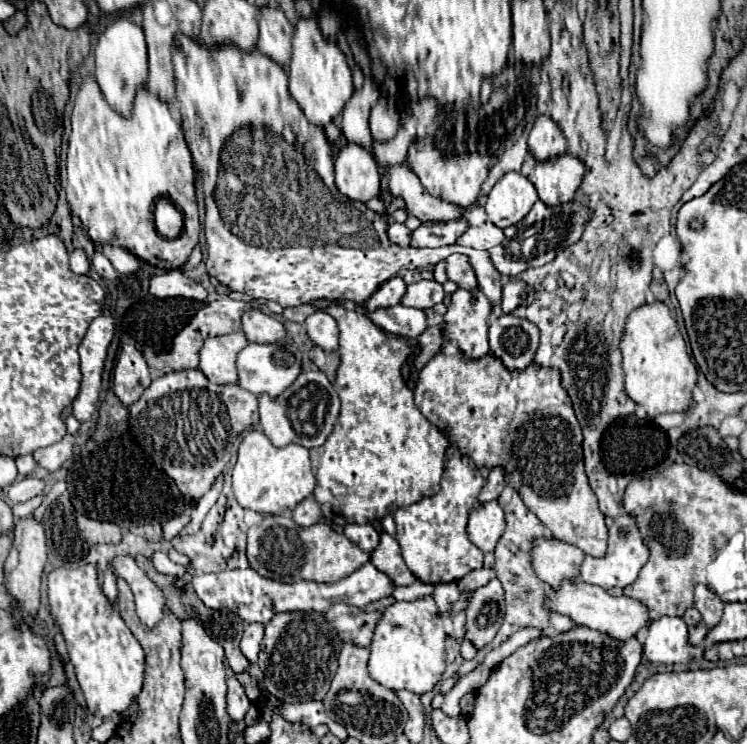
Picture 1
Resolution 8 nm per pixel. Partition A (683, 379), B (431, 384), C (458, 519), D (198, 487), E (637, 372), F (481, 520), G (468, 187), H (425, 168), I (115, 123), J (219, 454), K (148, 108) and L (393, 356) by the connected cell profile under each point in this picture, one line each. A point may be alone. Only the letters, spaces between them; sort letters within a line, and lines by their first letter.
A E
B
C
D J
F
G H
I K
L

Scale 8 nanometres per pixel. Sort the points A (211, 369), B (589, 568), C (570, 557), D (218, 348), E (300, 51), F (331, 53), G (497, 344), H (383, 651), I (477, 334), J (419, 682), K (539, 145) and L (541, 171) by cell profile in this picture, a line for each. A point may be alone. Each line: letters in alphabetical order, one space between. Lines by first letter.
A D
B
C
E F
G
H J
I
K
L

